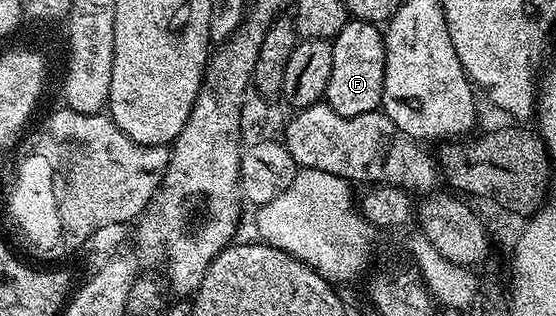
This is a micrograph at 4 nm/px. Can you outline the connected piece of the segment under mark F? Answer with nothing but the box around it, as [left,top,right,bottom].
[324,20,386,117]

